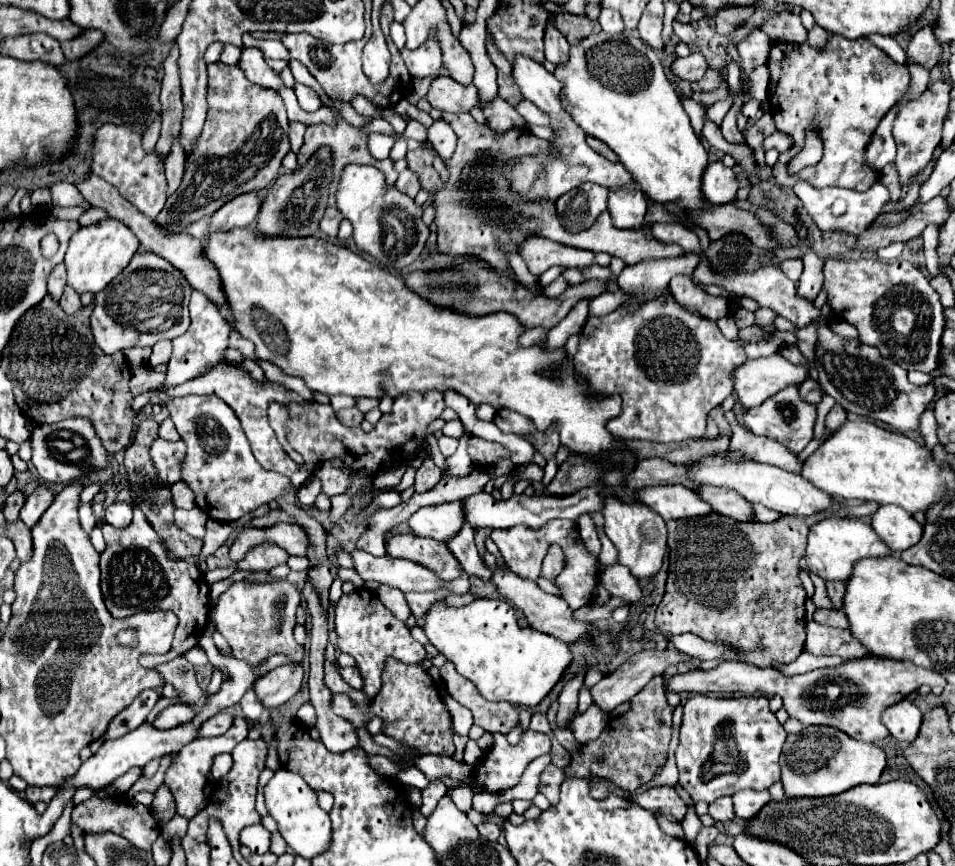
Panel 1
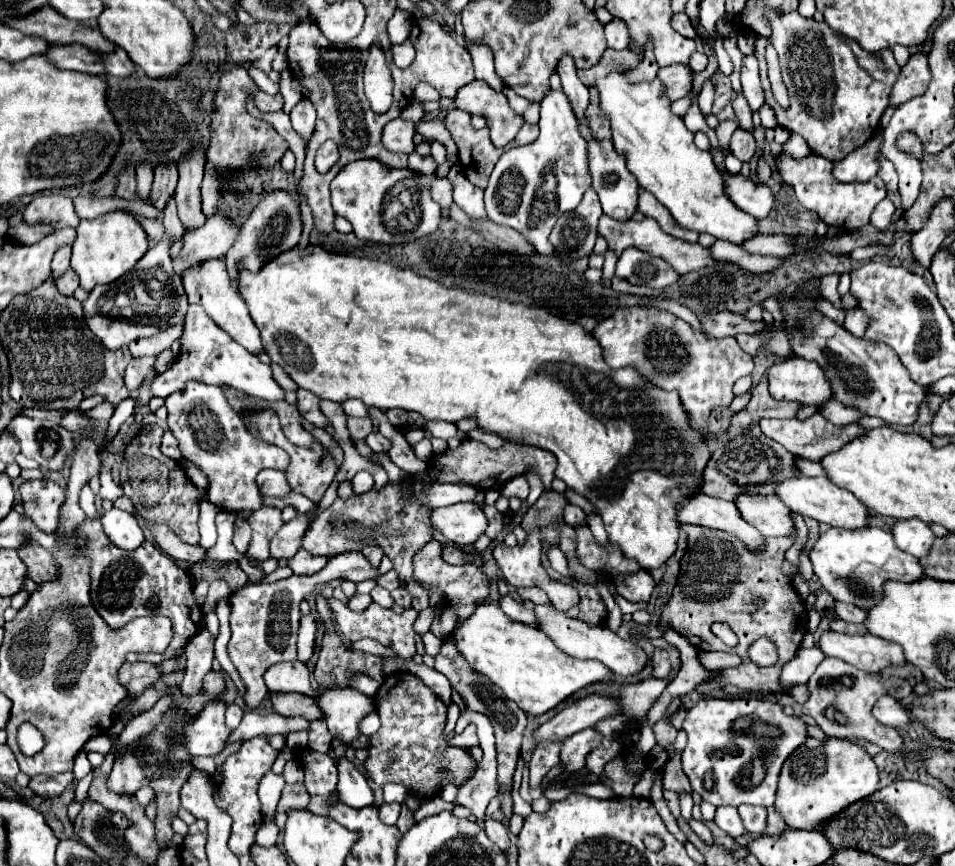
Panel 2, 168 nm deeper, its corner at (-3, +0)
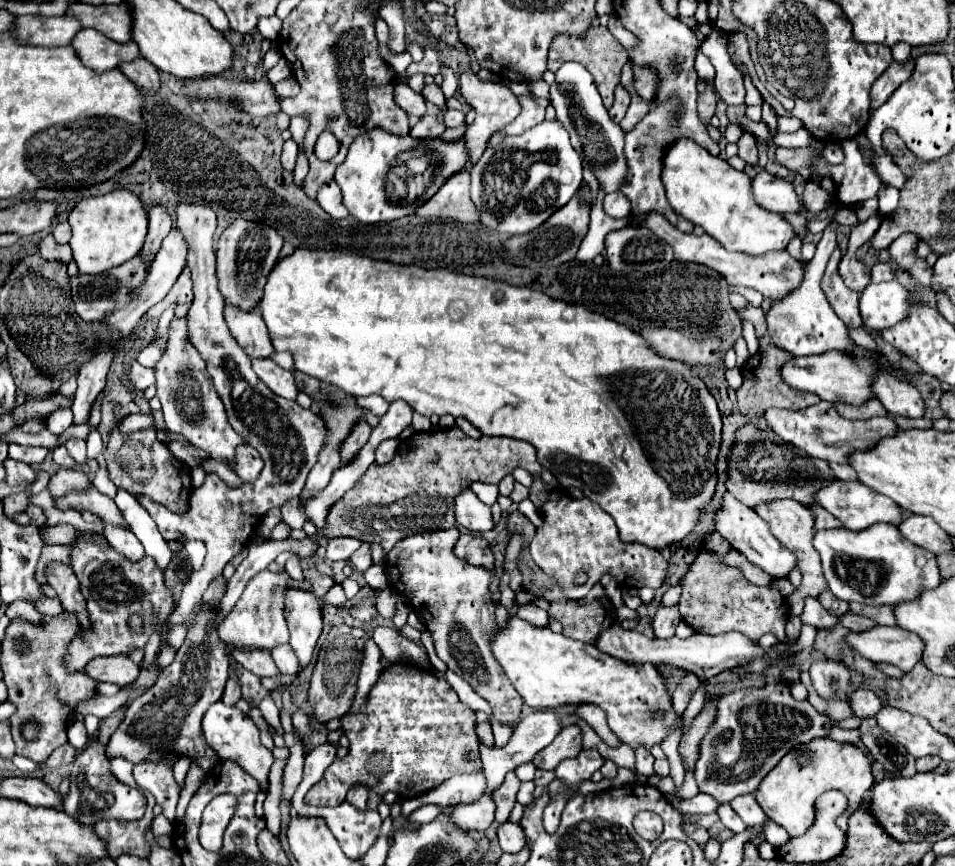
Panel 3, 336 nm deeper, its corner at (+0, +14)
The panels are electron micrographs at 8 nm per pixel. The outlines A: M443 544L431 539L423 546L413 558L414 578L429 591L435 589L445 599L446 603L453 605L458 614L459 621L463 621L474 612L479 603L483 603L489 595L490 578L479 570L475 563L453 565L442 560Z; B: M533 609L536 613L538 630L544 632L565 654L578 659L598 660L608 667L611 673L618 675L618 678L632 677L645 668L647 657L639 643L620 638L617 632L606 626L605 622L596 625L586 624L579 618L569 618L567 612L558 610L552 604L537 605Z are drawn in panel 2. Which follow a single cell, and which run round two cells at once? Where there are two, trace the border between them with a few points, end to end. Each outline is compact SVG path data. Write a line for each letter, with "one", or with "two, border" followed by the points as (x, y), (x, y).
A: one
B: one

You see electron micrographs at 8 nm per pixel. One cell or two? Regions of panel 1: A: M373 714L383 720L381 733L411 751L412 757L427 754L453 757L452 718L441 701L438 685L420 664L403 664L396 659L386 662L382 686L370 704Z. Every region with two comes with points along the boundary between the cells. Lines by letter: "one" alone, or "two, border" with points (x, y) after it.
A: one

